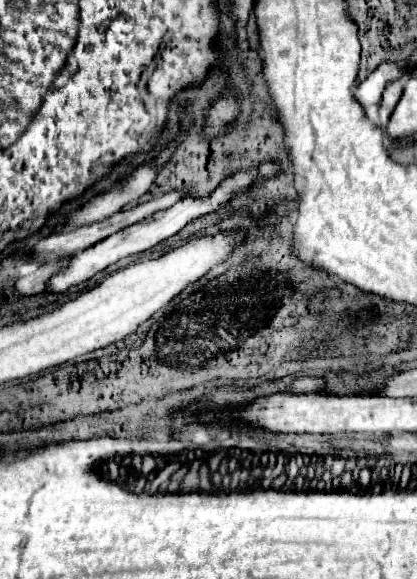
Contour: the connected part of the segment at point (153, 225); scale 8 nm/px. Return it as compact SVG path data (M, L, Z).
M237 172L235 176L227 178L213 194L209 194L209 196L205 196L205 198L183 198L181 202L173 204L171 208L161 210L161 212L155 212L155 214L147 216L143 222L133 224L133 226L127 226L127 228L115 232L113 236L109 236L109 238L97 242L95 246L89 246L87 250L75 254L75 256L69 260L69 264L67 264L65 268L59 268L59 270L49 278L49 284L47 284L45 292L47 292L47 294L63 294L63 292L67 292L71 286L77 286L77 284L81 284L81 282L87 282L87 280L93 278L95 274L103 272L109 264L115 264L117 260L121 260L121 258L125 258L125 256L139 254L139 252L145 252L145 250L157 246L159 242L167 240L169 236L177 234L177 232L179 232L185 224L189 224L191 220L195 220L195 218L199 218L199 216L205 216L205 214L209 214L209 212L219 210L225 202L229 202L229 200L237 194L237 190L245 188L245 184L249 184L249 180L253 180L249 172Z

